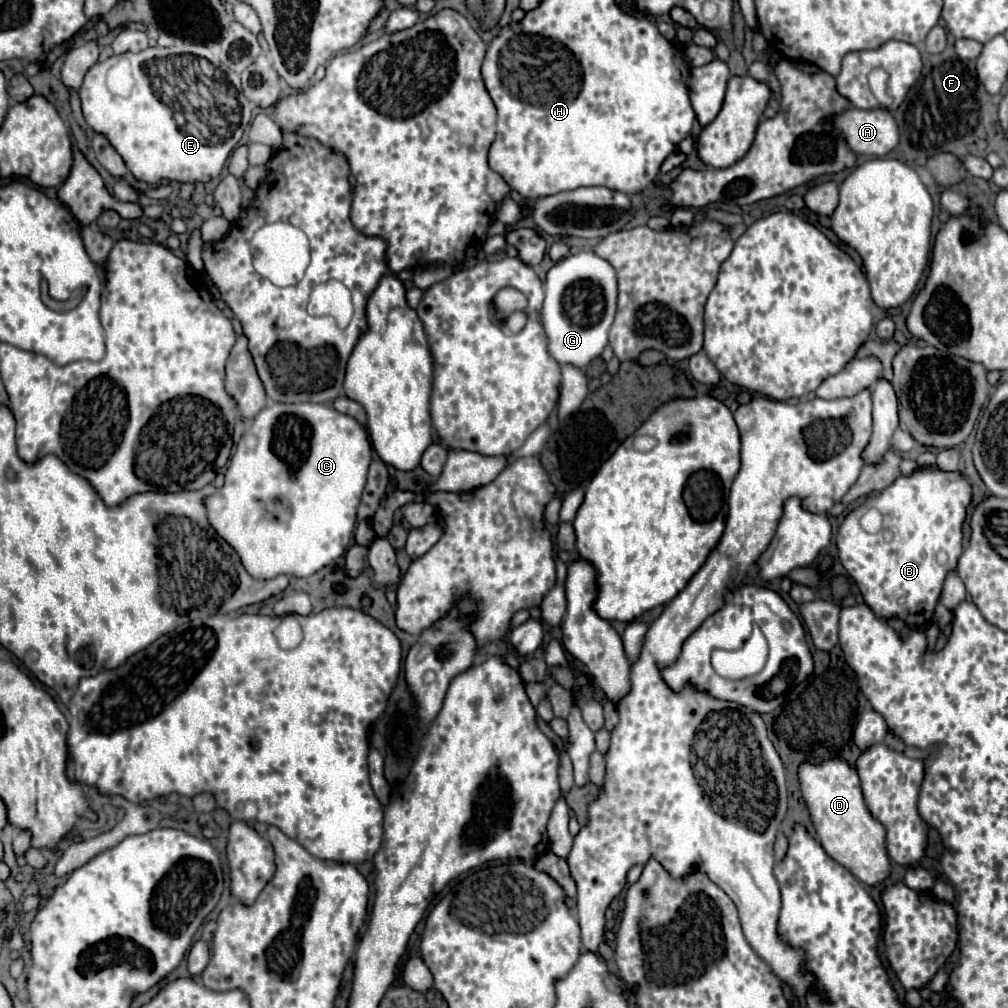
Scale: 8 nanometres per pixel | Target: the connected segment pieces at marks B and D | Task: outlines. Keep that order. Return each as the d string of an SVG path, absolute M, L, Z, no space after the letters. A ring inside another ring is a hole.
M917 468L911 476L899 476L891 486L887 486L877 498L869 498L861 508L853 510L841 524L837 534L839 558L849 572L849 576L857 582L867 606L881 618L887 620L891 616L899 616L907 622L909 628L925 630L933 620L933 608L939 600L941 586L945 574L955 570L957 556L961 554L961 526L965 520L965 508L971 502L971 486L965 476L959 472L941 472L937 468ZM877 508L883 514L883 528L875 534L865 532L859 526L865 510Z
M839 758L821 764L803 764L801 792L817 828L817 838L835 862L851 870L867 886L875 886L891 876L891 862L885 850L885 826L871 816L855 768Z

